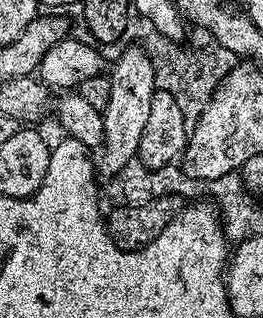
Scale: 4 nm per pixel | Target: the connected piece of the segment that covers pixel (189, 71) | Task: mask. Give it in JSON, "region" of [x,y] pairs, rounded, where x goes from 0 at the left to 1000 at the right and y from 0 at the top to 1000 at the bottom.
{"region":[[[570,104],[548,135],[551,167],[574,186],[578,217],[589,220],[597,283],[654,292],[654,305],[684,318],[700,381],[726,406],[745,393],[745,381],[760,381],[760,355],[776,355],[844,245],[913,198],[913,179],[897,167],[825,142],[795,145],[753,148],[741,160],[703,160],[665,126],[597,104]]]}

